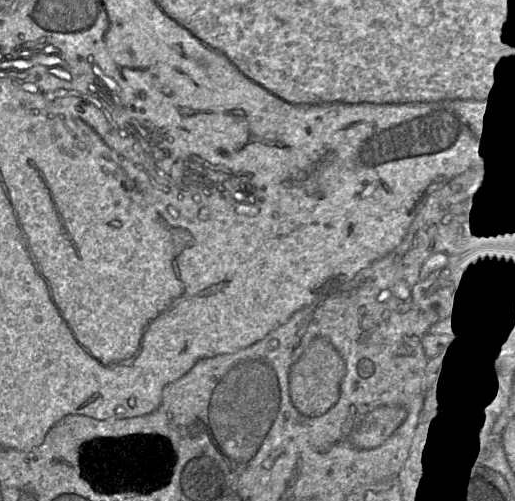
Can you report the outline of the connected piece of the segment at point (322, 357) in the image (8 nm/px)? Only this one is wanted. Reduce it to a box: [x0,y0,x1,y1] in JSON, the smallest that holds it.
[289,338,345,417]

